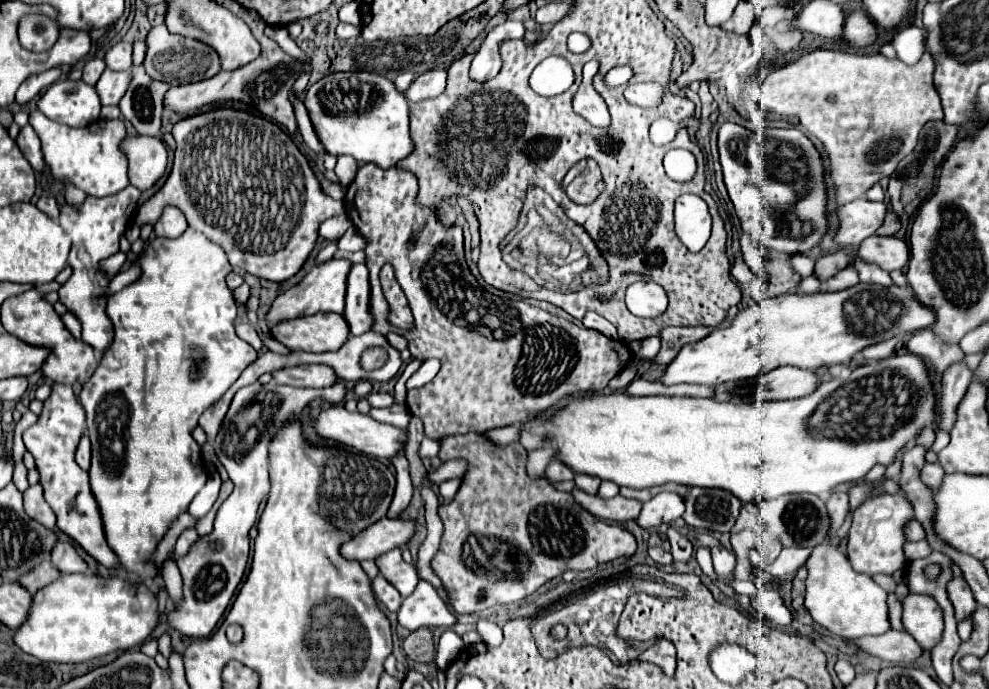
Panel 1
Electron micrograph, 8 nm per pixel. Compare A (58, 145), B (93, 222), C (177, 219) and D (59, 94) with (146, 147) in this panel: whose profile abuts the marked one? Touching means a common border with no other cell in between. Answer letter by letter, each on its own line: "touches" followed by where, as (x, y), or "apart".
A: touches (126, 159)
B: touches (136, 187)
C: apart
D: apart

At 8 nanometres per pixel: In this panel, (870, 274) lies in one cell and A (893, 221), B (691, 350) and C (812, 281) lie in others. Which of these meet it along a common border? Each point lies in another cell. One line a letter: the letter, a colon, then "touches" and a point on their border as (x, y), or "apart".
A: apart
B: touches (876, 284)
C: apart

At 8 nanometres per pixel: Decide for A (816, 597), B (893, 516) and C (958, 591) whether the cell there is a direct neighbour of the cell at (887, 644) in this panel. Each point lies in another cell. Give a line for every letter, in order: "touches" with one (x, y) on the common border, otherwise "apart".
A: touches (871, 635)
B: apart
C: apart

